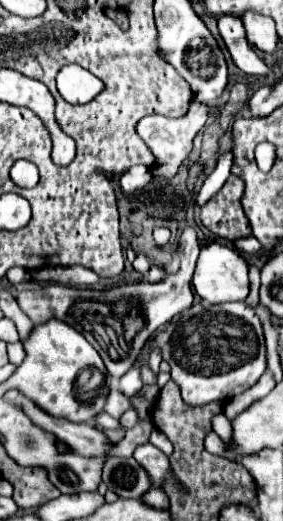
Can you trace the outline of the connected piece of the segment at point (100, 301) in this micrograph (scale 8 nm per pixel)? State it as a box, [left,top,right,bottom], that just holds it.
[46,224,200,378]

